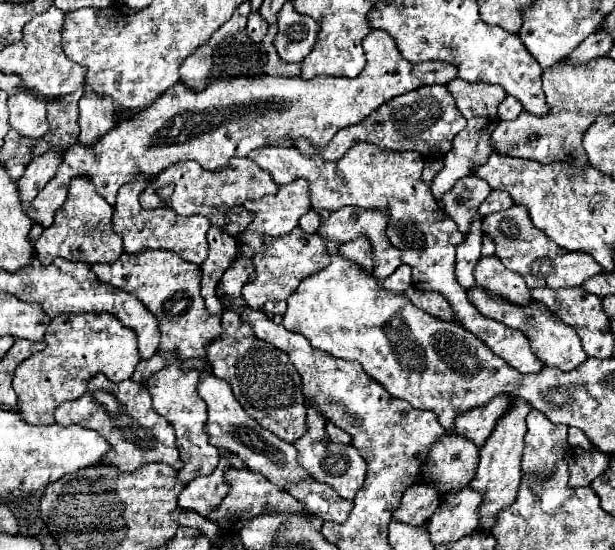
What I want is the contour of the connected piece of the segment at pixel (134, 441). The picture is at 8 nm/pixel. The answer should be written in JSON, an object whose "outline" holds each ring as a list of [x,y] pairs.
{"outline":[[[97,374],[95,390],[89,388],[81,398],[57,406],[55,422],[63,426],[75,422],[99,432],[113,446],[111,454],[107,454],[103,462],[123,472],[135,472],[151,462],[161,462],[171,468],[179,466],[179,450],[177,450],[177,438],[173,426],[153,410],[147,388],[133,380],[111,382],[103,374]]]}

